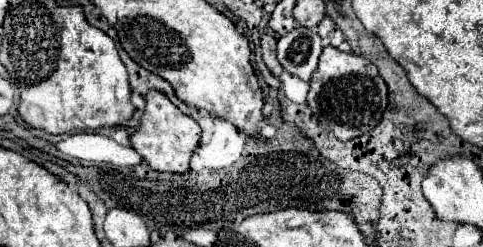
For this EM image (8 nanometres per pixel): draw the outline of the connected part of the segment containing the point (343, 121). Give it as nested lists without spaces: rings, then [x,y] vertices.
[[[324,47],[316,73],[310,79],[308,107],[318,117],[318,121],[328,127],[340,141],[350,141],[366,131],[372,131],[388,105],[388,91],[384,79],[380,79],[378,69],[360,55],[342,53],[336,47]]]

